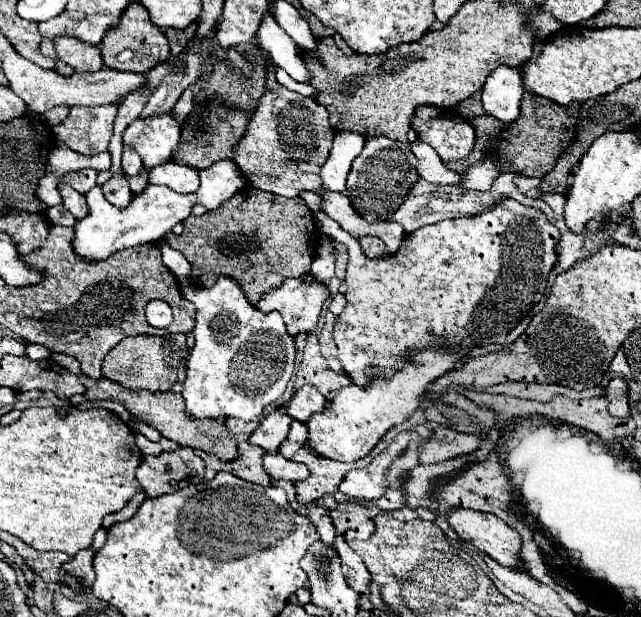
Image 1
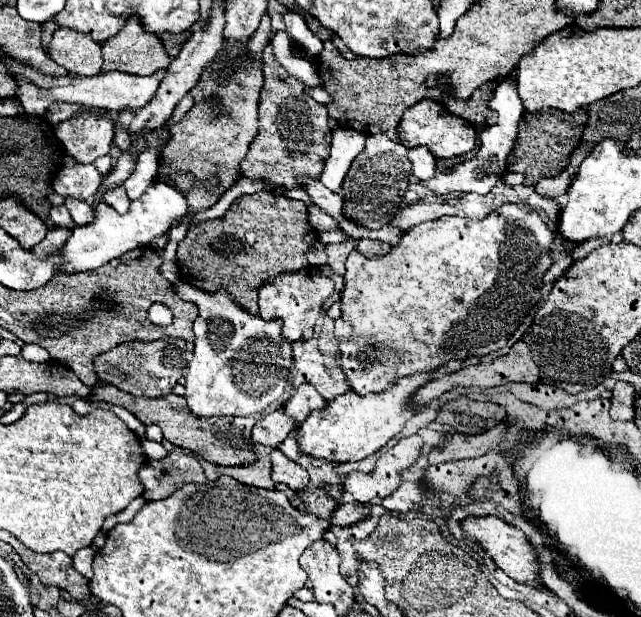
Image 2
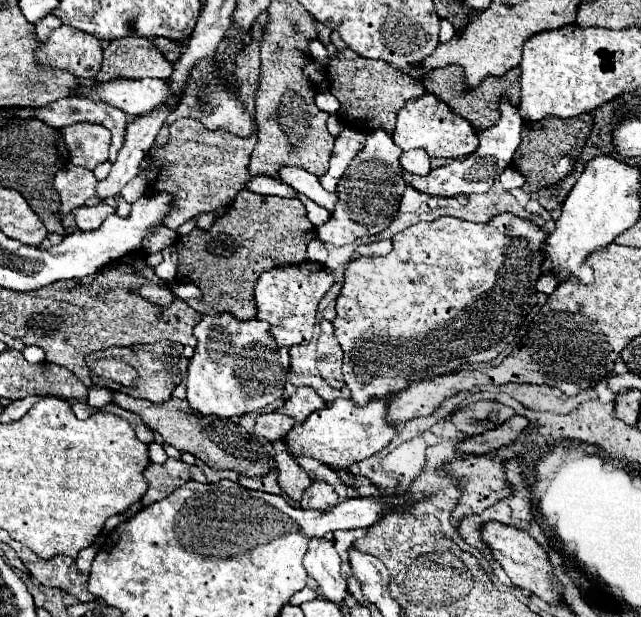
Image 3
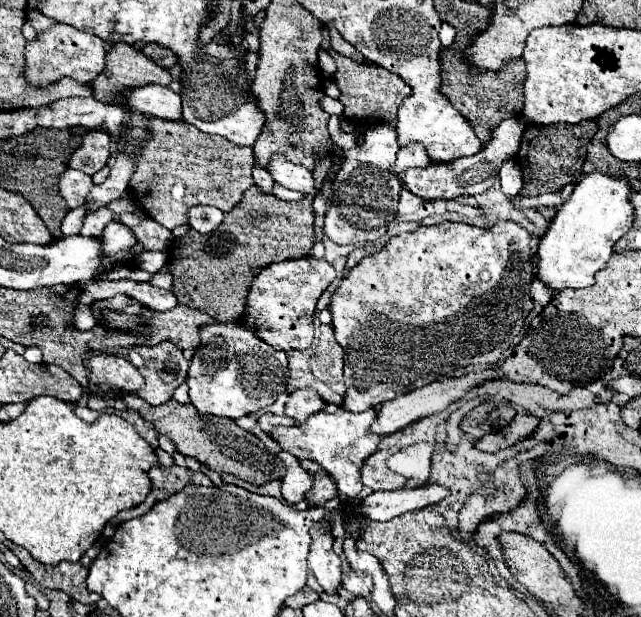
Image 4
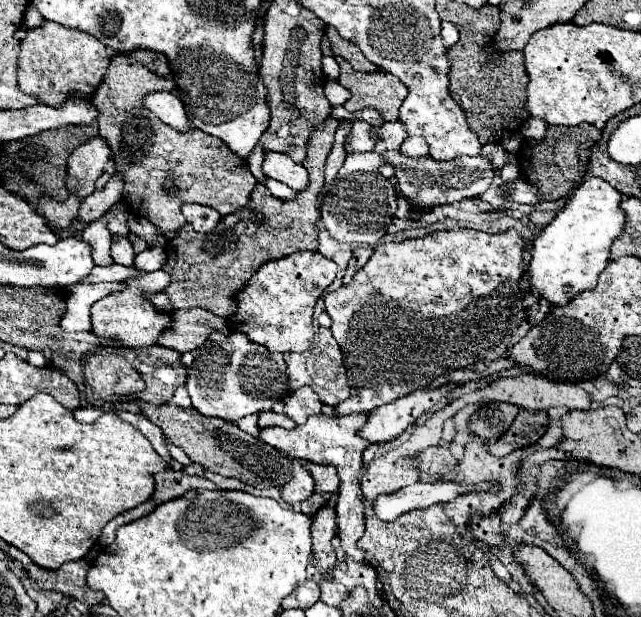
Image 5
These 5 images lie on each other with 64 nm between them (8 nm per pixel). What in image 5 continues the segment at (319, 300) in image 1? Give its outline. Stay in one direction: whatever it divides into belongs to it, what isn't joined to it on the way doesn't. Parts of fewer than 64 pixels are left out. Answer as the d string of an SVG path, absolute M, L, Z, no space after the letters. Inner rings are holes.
M296 252L288 258L264 264L250 278L250 282L244 286L244 290L238 292L238 298L236 298L238 312L236 312L236 316L228 318L228 328L242 330L244 334L248 334L248 338L252 342L264 344L272 352L304 352L304 350L308 350L308 346L312 344L312 336L314 336L314 332L312 332L314 304L322 296L322 292L332 284L332 280L336 278L336 270L338 270L338 266L332 260L324 258L320 252ZM298 282L302 284L306 294L298 294Z

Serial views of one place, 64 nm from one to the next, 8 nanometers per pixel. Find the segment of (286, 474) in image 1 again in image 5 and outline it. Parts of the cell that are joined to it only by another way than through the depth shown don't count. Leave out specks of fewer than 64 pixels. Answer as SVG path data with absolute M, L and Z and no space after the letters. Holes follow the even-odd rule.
M288 456L288 460L292 462L292 478L290 478L288 484L282 486L282 498L290 506L294 506L296 502L302 502L302 500L306 500L312 494L314 480L312 480L310 472L306 472L296 458Z

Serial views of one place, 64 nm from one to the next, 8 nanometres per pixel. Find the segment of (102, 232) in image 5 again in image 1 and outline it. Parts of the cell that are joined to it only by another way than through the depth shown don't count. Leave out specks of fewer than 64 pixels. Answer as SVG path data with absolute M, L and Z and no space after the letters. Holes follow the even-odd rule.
M64 182L58 186L58 190L60 190L60 194L62 194L62 204L80 220L80 218L88 212L86 196L80 194L80 192L76 192L72 186L68 186L68 184L64 184Z

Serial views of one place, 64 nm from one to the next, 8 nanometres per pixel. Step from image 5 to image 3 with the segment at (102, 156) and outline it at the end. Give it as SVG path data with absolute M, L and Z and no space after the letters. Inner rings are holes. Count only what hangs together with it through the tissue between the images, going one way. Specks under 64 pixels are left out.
M78 122L62 128L64 144L70 150L70 162L94 170L96 164L108 160L110 130L102 124Z

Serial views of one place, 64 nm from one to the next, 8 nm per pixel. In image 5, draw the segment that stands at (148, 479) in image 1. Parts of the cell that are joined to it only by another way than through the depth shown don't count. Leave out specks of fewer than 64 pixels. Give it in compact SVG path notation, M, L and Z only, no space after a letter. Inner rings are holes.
M166 468L164 472L158 472L154 474L154 480L156 480L156 488L154 488L154 494L140 506L116 516L114 520L110 520L104 530L102 530L102 544L112 544L114 540L114 532L118 526L126 524L126 522L132 522L132 520L138 520L142 518L144 514L150 514L158 504L162 502L168 502L168 500L174 500L178 496L182 496L186 490L200 490L200 488L208 488L208 490L216 490L216 484L202 478L202 476L190 476L186 474L184 470L172 470L172 468Z

